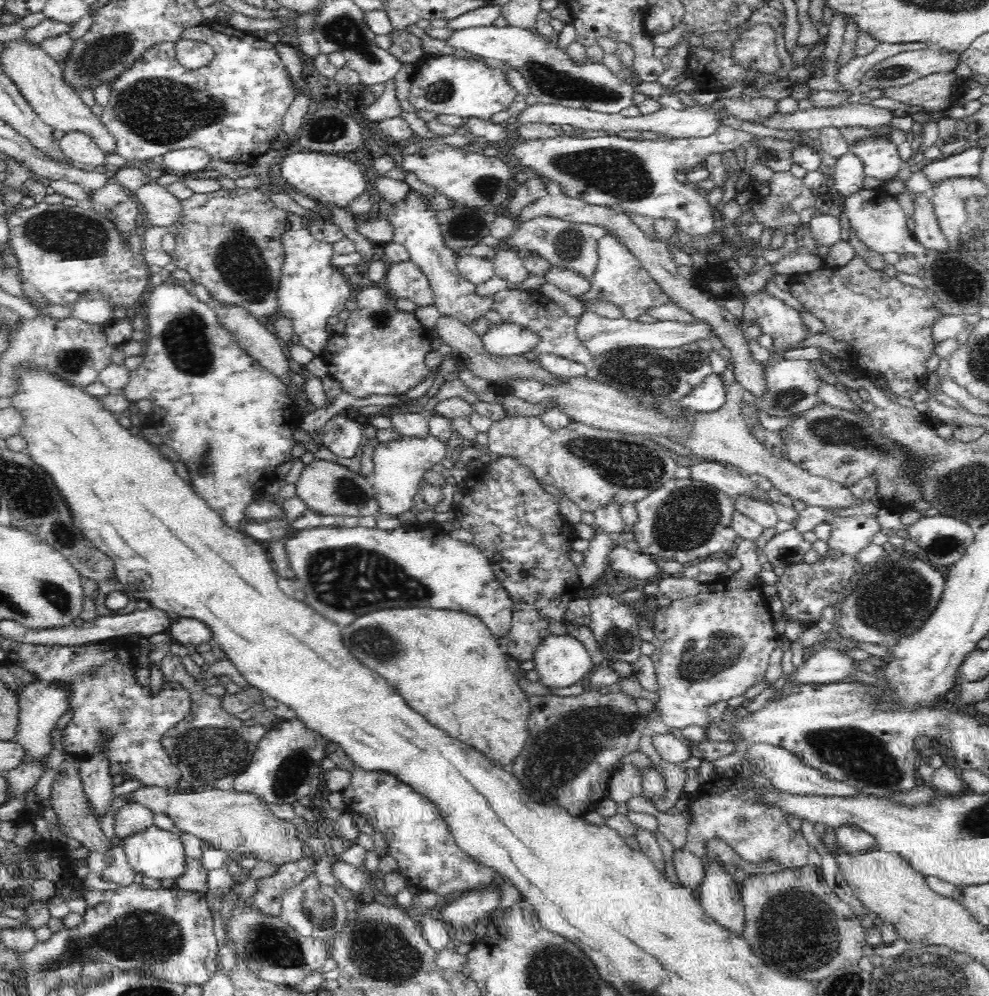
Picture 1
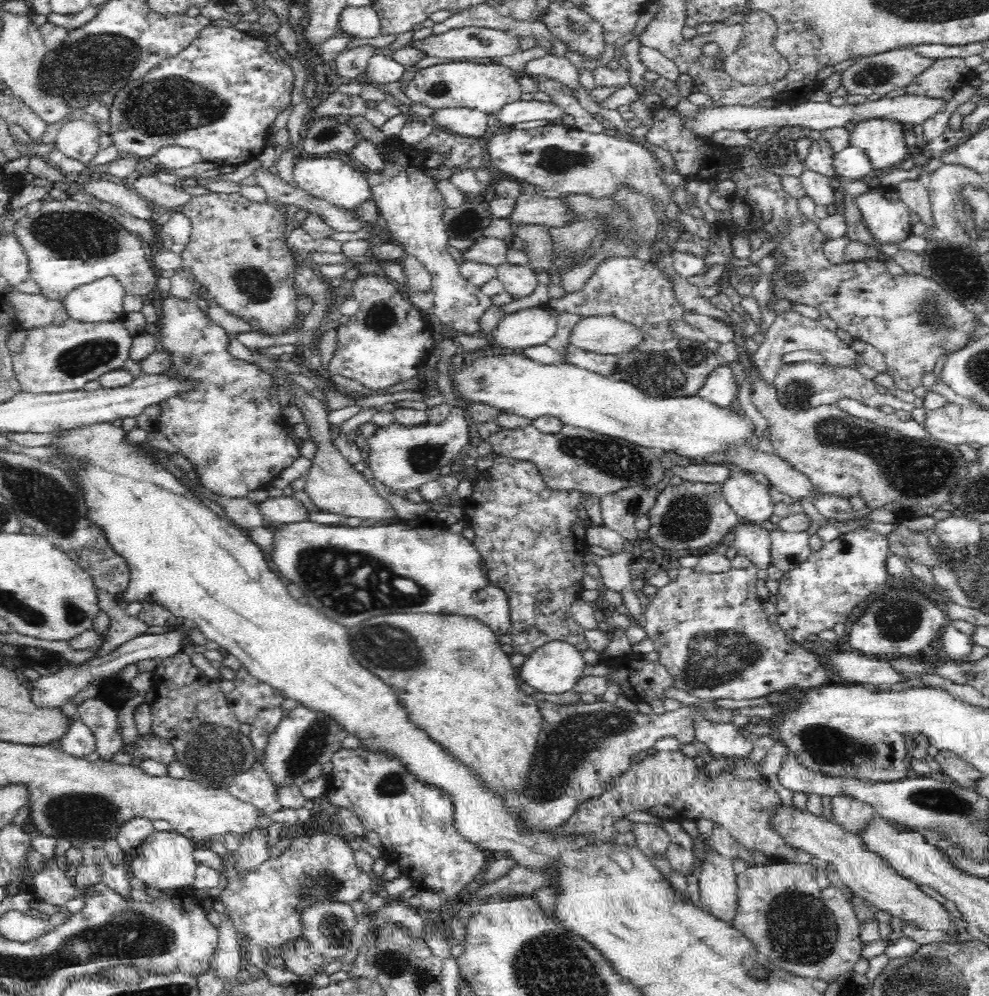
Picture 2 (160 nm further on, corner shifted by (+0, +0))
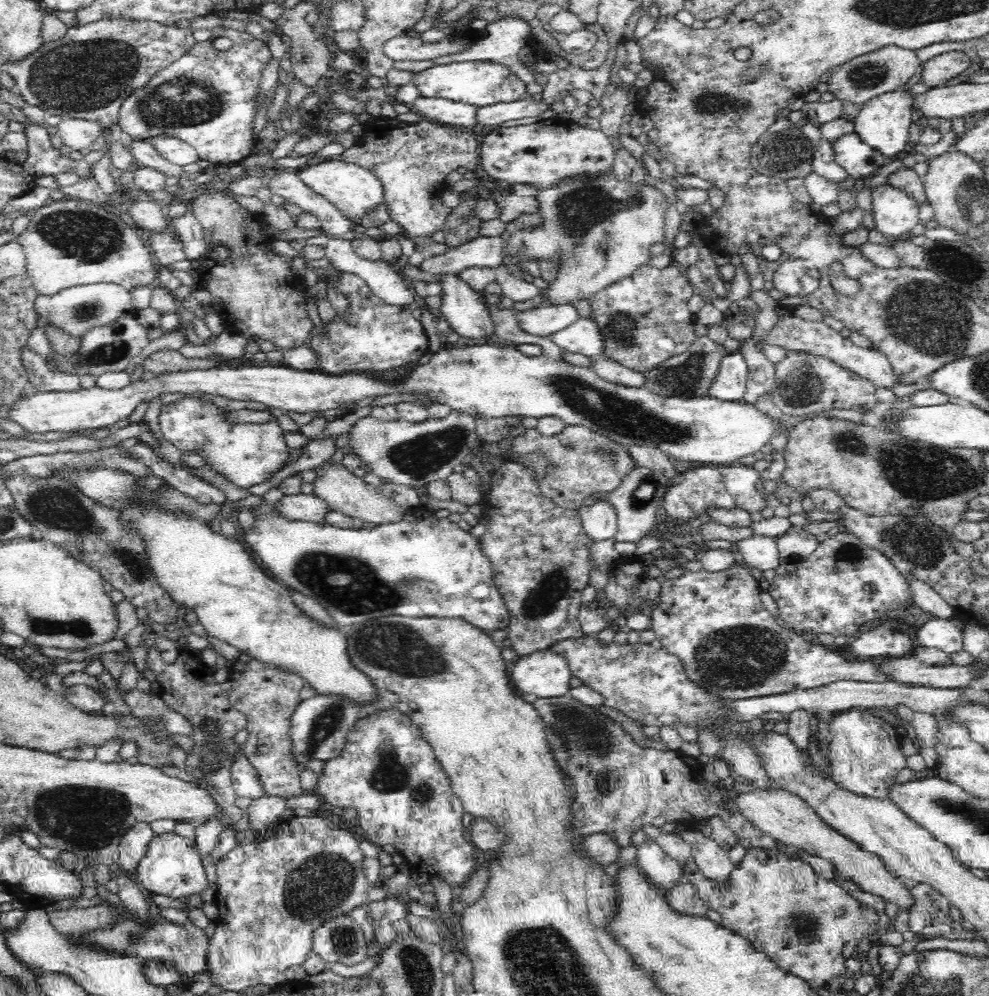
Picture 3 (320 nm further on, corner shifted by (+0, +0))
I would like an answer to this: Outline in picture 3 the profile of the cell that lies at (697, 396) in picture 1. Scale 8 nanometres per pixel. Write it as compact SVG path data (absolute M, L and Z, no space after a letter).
M740 351L722 357L708 396L724 402L742 402L747 392L748 367Z

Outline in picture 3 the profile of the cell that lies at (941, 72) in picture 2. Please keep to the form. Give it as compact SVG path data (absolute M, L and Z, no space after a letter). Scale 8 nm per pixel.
M952 50L927 60L923 66L920 80L926 88L940 88L956 80L964 70L968 70L972 59L964 51Z

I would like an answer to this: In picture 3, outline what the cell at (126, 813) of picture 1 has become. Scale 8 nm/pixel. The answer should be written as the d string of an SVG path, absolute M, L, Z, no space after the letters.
M137 822L133 824L119 840L117 865L122 873L133 877L139 860L146 854L150 841L154 838L155 832L150 823Z

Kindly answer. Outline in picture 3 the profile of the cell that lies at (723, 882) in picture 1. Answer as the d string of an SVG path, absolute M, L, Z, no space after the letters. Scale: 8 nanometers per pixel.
M686 830L682 838L691 846L691 853L699 872L706 879L719 884L725 884L730 880L735 864L730 861L728 851L725 851L711 836L708 837L700 831Z

